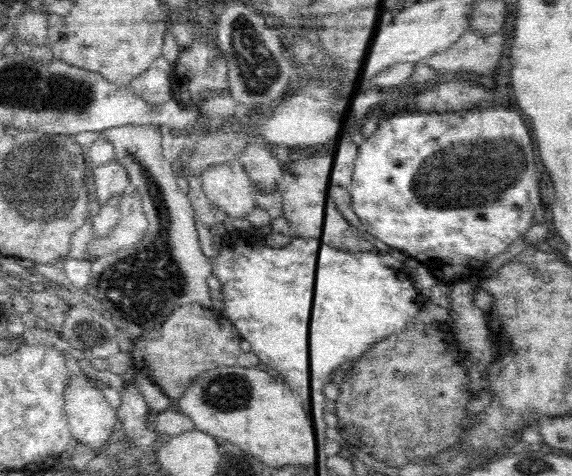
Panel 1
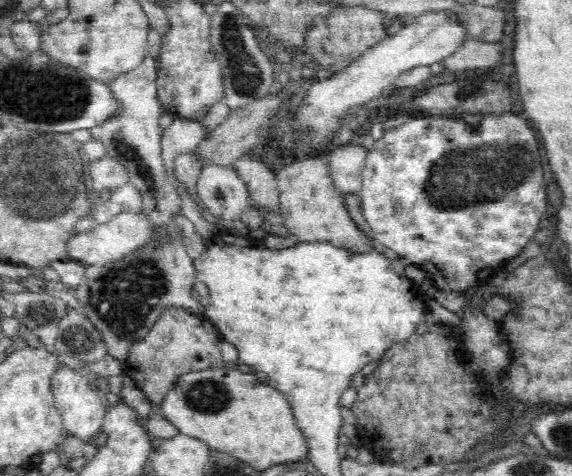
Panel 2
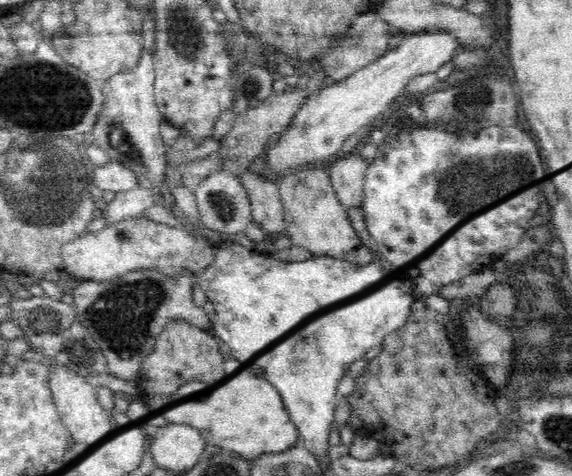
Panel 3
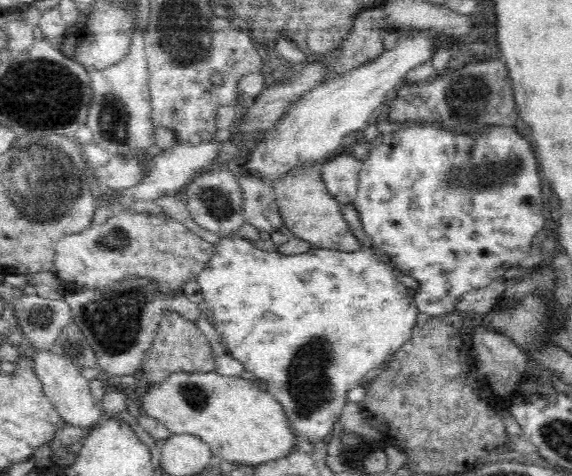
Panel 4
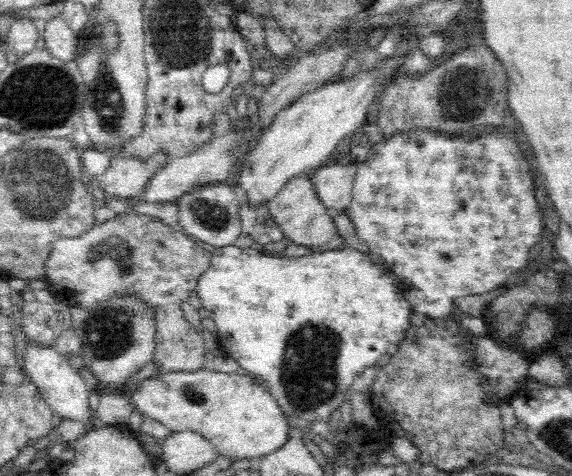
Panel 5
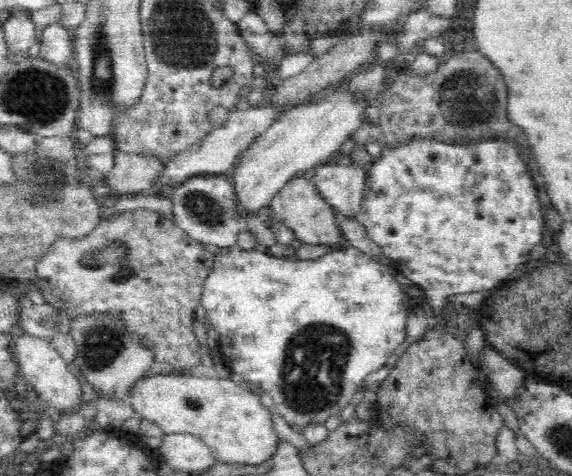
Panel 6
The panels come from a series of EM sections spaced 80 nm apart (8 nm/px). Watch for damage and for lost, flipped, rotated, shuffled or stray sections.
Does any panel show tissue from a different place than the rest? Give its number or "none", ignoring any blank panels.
none

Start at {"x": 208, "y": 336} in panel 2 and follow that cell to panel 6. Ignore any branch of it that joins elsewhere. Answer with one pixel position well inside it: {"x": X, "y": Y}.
{"x": 141, "y": 269}

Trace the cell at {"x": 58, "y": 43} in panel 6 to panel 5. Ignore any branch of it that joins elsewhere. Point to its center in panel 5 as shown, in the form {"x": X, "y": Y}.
{"x": 59, "y": 39}

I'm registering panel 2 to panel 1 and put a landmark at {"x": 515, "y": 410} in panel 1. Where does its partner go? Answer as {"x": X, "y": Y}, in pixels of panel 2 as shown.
{"x": 520, "y": 410}

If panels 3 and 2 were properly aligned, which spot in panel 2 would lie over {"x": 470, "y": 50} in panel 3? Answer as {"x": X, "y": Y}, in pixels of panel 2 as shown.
{"x": 467, "y": 44}

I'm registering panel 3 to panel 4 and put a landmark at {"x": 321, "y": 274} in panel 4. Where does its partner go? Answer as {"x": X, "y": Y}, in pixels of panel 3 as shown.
{"x": 329, "y": 287}

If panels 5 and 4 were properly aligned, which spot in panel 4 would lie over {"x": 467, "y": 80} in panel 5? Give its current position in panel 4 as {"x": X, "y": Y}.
{"x": 470, "y": 84}

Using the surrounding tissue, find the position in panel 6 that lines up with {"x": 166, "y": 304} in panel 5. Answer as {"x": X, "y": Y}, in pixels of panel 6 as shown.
{"x": 167, "y": 306}

